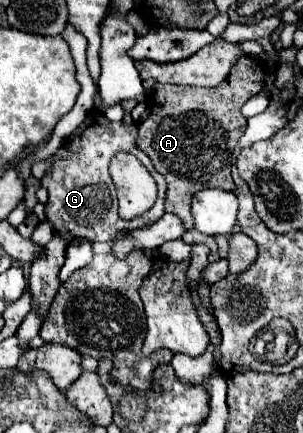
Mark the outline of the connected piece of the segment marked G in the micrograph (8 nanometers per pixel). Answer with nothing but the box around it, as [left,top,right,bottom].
[40,110,166,242]

